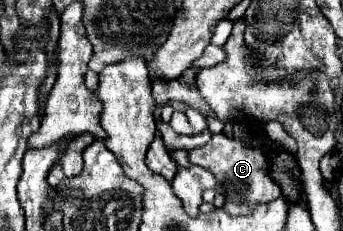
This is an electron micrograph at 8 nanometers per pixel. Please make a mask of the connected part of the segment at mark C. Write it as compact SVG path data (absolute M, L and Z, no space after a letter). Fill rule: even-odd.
M214 135L204 147L190 151L190 161L212 171L220 179L222 193L226 197L226 207L232 215L246 215L252 203L264 203L264 199L276 199L282 195L280 187L268 175L268 159L260 149L252 149L238 139L228 139L226 135Z

